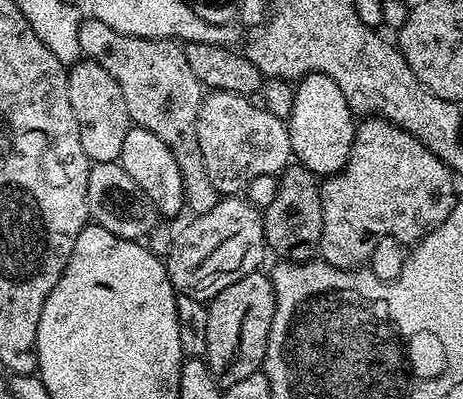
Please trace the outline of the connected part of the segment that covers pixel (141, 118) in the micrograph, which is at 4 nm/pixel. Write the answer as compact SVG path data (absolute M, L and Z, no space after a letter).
M88 17L80 24L80 48L90 61L101 64L113 80L121 88L121 96L125 96L125 104L129 108L132 123L157 136L173 152L173 160L177 160L177 168L181 168L183 181L183 200L188 211L198 216L209 212L219 203L221 195L213 188L213 180L209 180L209 171L205 168L205 156L201 156L201 144L197 144L197 116L205 97L205 87L193 76L193 68L189 68L189 60L185 60L183 46L178 41L165 38L138 38L125 32L117 32L117 28L109 28L101 19Z

